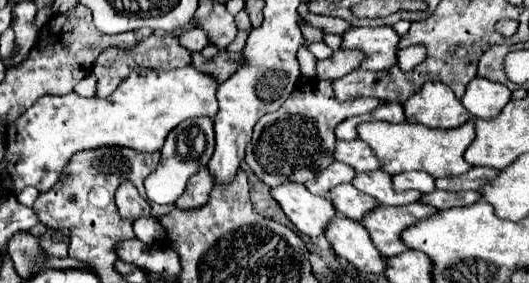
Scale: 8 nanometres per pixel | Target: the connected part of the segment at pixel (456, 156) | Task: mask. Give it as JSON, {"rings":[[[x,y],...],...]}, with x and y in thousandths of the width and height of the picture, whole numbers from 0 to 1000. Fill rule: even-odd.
{"rings":[[[707,424],[677,438],[677,488],[707,530],[707,551],[715,551],[722,601],[741,622],[771,601],[798,601],[820,629],[843,629],[888,601],[888,580],[873,558],[873,544],[896,495],[896,431],[885,424],[862,459],[832,459],[832,452],[805,452],[802,438],[775,438],[775,431],[737,438]]]}

